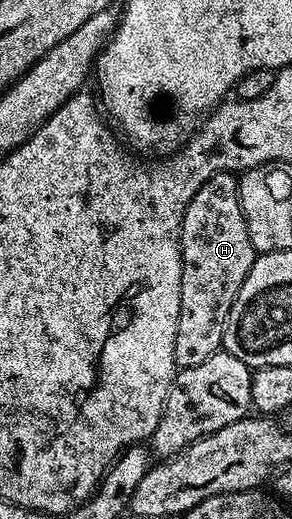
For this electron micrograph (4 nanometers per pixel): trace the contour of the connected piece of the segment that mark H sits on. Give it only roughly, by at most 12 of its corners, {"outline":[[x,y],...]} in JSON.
{"outline":[[238,178],[182,221],[175,367],[222,349],[256,257]]}

